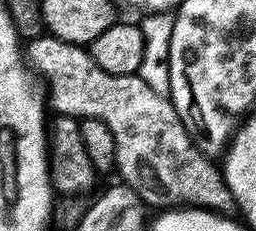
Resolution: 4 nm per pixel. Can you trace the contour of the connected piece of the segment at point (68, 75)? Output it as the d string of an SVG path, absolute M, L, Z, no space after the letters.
M43 35L29 38L24 45L24 56L31 70L44 82L48 90L49 108L55 114L79 119L100 119L108 123L108 131L112 131L112 139L116 139L117 172L122 172L121 180L132 187L132 191L136 191L136 195L140 195L147 206L211 209L213 213L227 215L239 212L236 199L232 191L228 191L228 183L222 178L221 168L198 150L167 94L152 91L152 87L148 87L148 83L144 83L144 79L136 75L112 75L104 71L90 58L83 46L73 45L59 37Z

